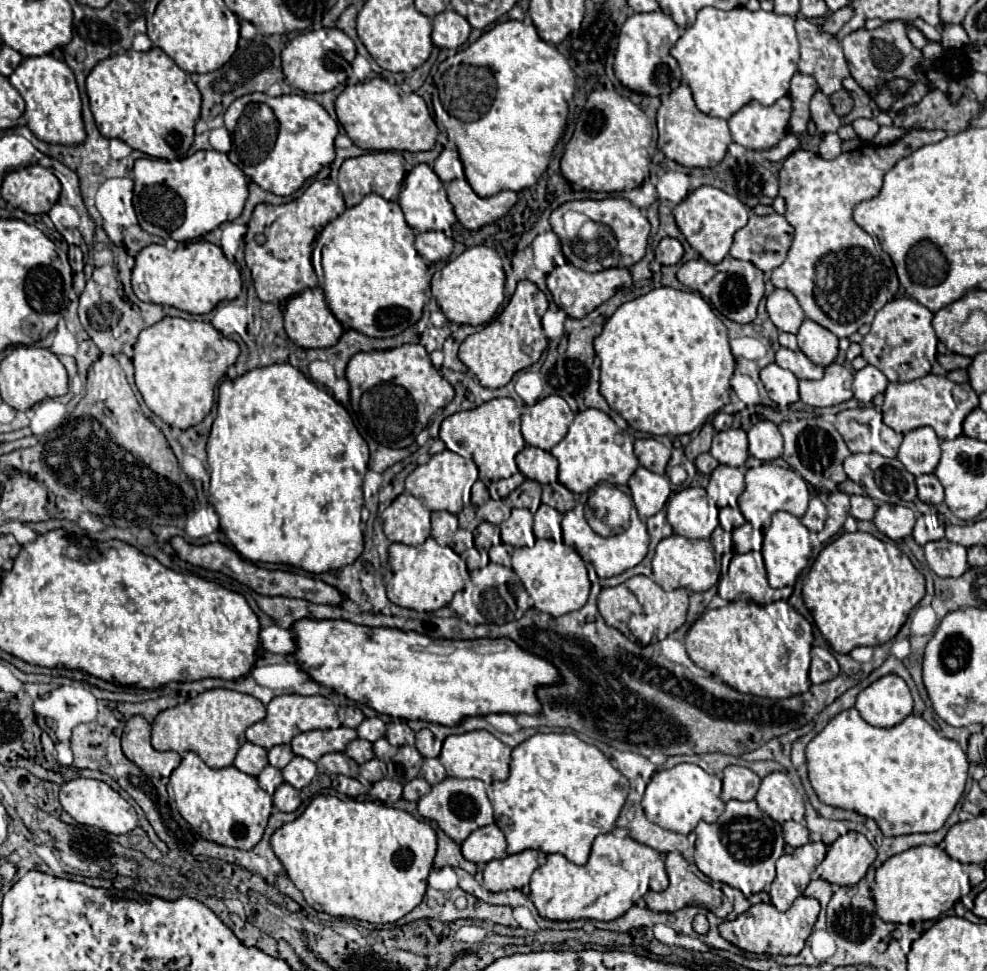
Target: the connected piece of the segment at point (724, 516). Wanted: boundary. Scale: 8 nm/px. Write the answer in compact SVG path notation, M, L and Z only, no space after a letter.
M725 507L725 509L719 509L718 517L720 526L727 532L732 532L746 522L739 508Z

